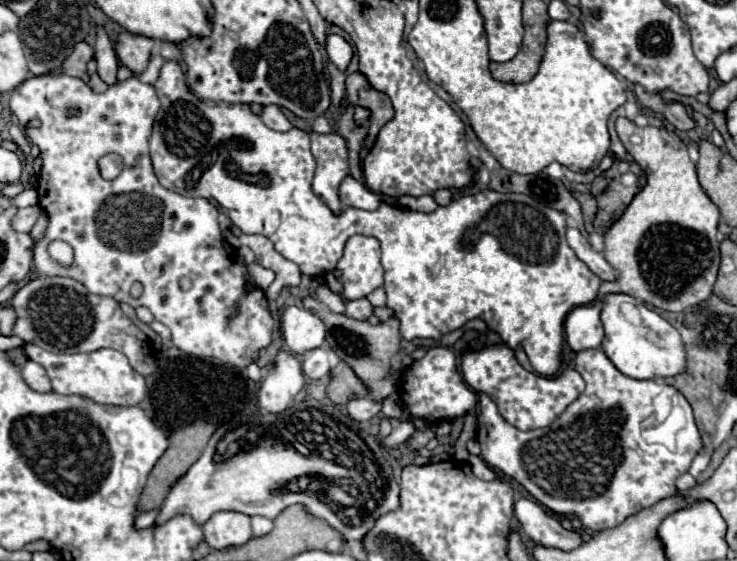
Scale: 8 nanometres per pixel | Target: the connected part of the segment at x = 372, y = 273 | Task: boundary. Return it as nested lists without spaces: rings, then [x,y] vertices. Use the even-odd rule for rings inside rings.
[[[354,235],[348,239],[342,259],[338,261],[342,273],[342,297],[362,299],[374,289],[382,287],[382,263],[380,243],[374,237]]]

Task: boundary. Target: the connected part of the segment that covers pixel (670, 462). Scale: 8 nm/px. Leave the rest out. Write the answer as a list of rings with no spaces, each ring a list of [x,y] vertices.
[[[602,349],[578,351],[576,371],[584,377],[584,393],[570,403],[570,407],[548,427],[534,431],[518,431],[508,425],[496,405],[480,395],[480,415],[476,439],[482,447],[482,459],[492,469],[516,479],[538,503],[564,517],[578,517],[590,531],[602,531],[620,525],[626,517],[634,515],[638,507],[650,507],[664,497],[678,495],[676,479],[684,475],[702,447],[700,433],[694,423],[692,407],[686,397],[656,379],[632,379],[620,373]]]

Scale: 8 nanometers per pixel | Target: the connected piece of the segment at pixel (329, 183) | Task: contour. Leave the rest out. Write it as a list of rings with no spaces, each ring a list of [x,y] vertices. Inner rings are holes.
[[[310,133],[312,155],[316,159],[316,173],[312,181],[312,191],[334,211],[340,213],[338,185],[348,175],[348,149],[346,141],[338,133],[318,135]]]

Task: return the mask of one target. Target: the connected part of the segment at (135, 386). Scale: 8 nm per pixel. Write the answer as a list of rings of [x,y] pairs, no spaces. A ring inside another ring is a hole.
[[[36,347],[36,363],[40,363],[50,381],[52,391],[62,395],[80,395],[102,405],[138,405],[146,395],[146,381],[136,373],[128,359],[114,349],[98,349],[92,353],[74,353],[74,355],[56,355]]]

